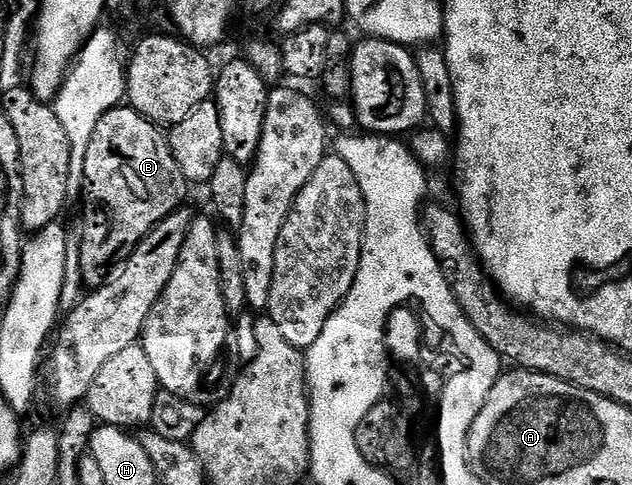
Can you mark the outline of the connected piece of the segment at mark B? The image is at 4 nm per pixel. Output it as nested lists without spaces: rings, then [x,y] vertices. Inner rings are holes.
[[[129,106],[109,108],[96,122],[88,154],[84,154],[84,182],[82,183],[82,237],[76,240],[80,250],[82,282],[93,290],[106,283],[112,273],[133,252],[134,247],[168,214],[177,212],[187,203],[188,181],[180,170],[170,149],[167,133],[159,125],[140,115]]]

